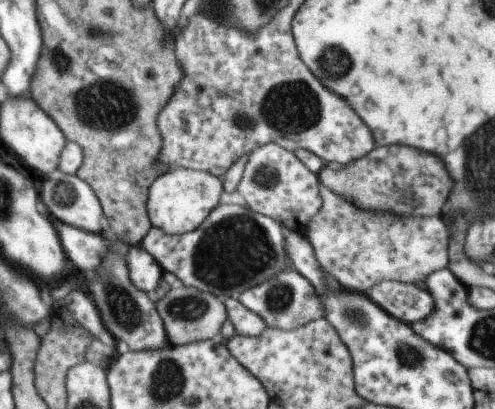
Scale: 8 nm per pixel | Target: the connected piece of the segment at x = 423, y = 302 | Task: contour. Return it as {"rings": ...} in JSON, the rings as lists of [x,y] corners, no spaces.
{"rings":[[[380,280],[366,294],[387,314],[408,324],[425,318],[433,308],[431,295],[413,283]]]}

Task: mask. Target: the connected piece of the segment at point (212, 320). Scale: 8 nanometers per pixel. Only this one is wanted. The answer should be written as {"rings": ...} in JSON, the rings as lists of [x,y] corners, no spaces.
{"rings":[[[176,283],[155,302],[154,307],[162,318],[169,346],[181,346],[189,342],[213,340],[213,336],[219,334],[221,322],[225,318],[226,310],[223,310],[223,305],[215,295]]]}

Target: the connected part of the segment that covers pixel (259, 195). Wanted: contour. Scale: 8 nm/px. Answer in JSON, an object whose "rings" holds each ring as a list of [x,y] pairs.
{"rings":[[[275,143],[258,146],[248,154],[236,190],[252,211],[273,219],[289,231],[305,232],[307,221],[321,204],[317,194],[317,178],[290,150]]]}

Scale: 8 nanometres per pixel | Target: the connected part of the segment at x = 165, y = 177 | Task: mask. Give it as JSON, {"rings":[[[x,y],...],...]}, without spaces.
{"rings":[[[176,168],[159,175],[149,186],[146,198],[146,213],[151,227],[167,235],[180,235],[197,229],[218,205],[221,191],[221,180],[209,172]]]}

